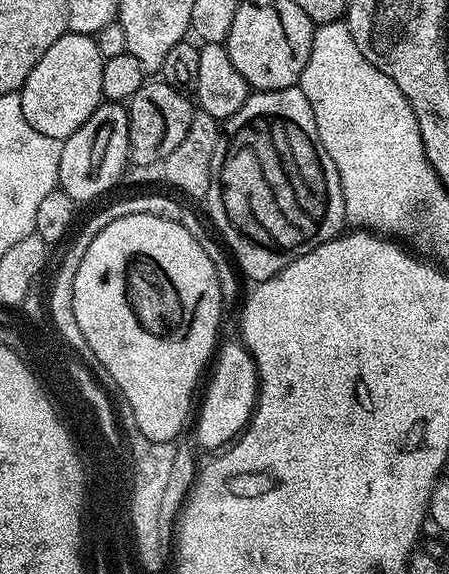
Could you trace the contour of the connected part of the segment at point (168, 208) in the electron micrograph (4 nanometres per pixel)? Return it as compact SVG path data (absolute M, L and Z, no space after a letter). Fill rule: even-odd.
M141 193L138 197L125 197L122 201L113 201L106 209L91 214L86 219L85 226L81 230L79 230L80 228L76 230L78 233L77 238L73 241L73 246L62 255L61 262L57 265L57 274L53 277L53 286L49 289L48 320L51 321L57 317L57 322L53 324L54 328L61 325L61 332L59 333L65 333L65 337L69 337L69 341L73 341L73 345L77 345L78 360L91 372L94 380L104 389L104 393L110 399L118 396L115 379L111 379L107 367L103 367L103 363L99 363L99 359L95 359L95 351L91 351L91 347L87 347L87 339L83 339L83 331L79 331L79 323L75 323L75 271L79 267L79 259L83 259L83 251L87 251L87 247L91 247L91 239L95 239L95 235L99 235L99 231L103 231L103 227L107 227L107 223L115 223L115 219L123 219L123 215L155 215L179 223L179 227L191 231L195 243L199 243L199 247L203 247L203 251L207 251L207 259L211 259L211 263L215 267L215 275L219 279L219 287L221 288L222 310L229 311L233 308L236 310L239 305L239 297L237 301L237 277L239 278L239 273L230 254L223 248L222 242L210 232L206 222L204 220L201 222L187 206L180 205L176 201L176 199L178 200L176 196L173 197L164 197L161 193Z

